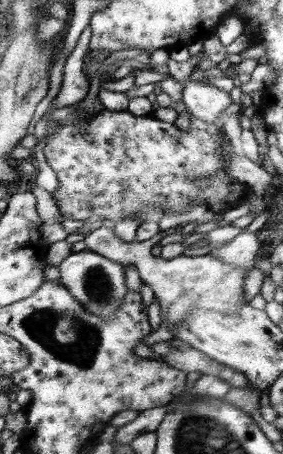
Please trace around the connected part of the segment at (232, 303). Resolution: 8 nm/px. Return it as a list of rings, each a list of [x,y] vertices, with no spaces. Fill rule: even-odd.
[[[105,224],[85,235],[84,242],[88,251],[104,256],[117,264],[126,267],[134,265],[139,270],[141,281],[148,284],[157,298],[162,316],[167,320],[168,330],[173,334],[177,332],[179,322],[186,318],[195,306],[206,310],[217,310],[220,314],[235,314],[239,306],[246,303],[243,286],[249,273],[247,270],[237,269],[231,264],[218,260],[216,256],[206,252],[179,253],[176,258],[164,260],[151,254],[151,249],[158,244],[164,236],[164,231],[159,231],[144,242],[124,242],[112,229],[112,225]]]

